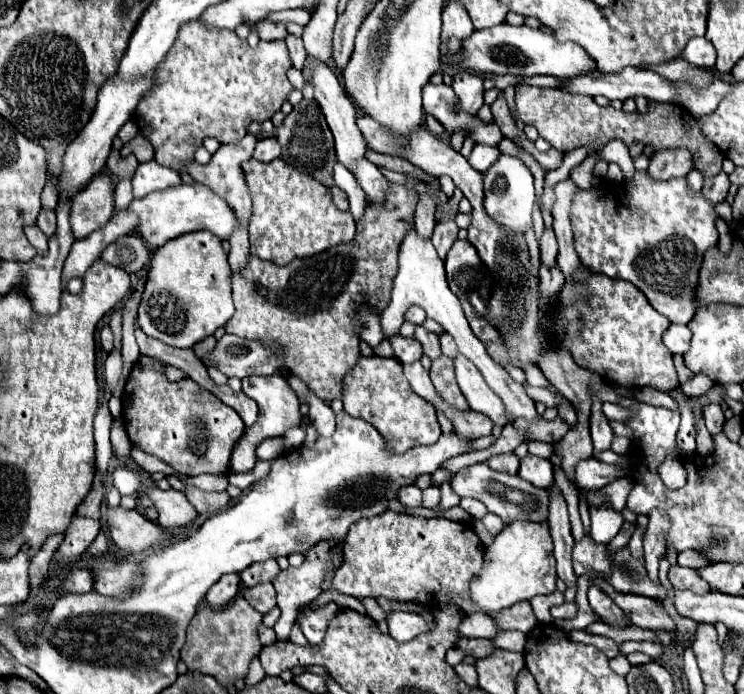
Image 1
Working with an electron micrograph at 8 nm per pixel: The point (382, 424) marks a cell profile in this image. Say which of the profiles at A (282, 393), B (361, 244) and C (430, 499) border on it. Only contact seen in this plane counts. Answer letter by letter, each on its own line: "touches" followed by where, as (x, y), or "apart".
A: apart
B: touches (346, 375)
C: apart

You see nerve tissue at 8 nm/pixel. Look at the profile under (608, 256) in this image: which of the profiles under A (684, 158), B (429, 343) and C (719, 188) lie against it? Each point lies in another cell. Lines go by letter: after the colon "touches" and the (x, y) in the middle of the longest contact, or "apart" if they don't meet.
A: touches (662, 180)
B: apart
C: touches (707, 199)

